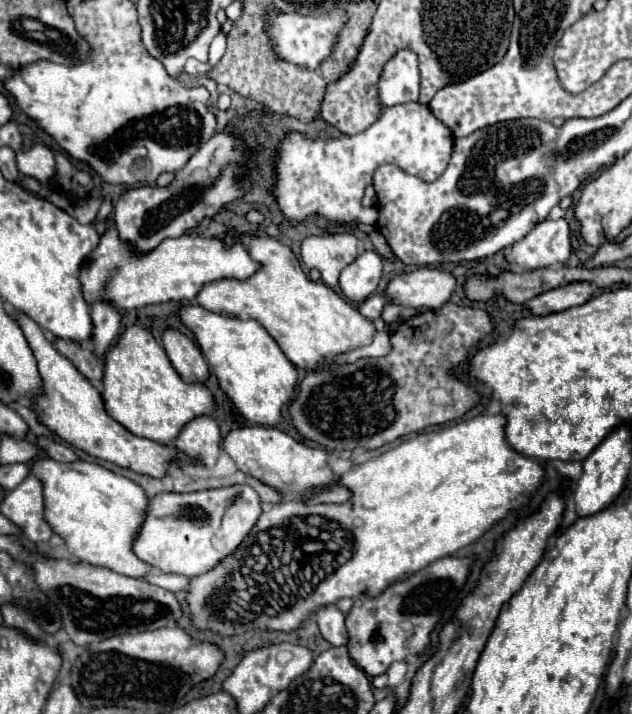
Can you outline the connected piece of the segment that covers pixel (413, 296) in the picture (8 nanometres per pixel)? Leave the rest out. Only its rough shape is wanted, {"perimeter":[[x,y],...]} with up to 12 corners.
{"perimeter":[[418,268],[390,280],[392,304],[438,310],[456,288],[450,272]]}

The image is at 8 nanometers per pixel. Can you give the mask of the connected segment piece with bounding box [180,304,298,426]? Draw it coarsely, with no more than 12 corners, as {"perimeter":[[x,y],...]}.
{"perimeter":[[180,310],[242,416],[282,422],[298,370],[254,320]]}

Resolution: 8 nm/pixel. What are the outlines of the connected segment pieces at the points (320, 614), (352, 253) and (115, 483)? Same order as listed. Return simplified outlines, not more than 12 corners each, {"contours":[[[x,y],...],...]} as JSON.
{"contours":[[[334,604],[314,612],[320,634],[332,646],[348,644],[344,614]],[[352,234],[308,236],[304,264],[328,286],[358,256]],[[42,458],[46,522],[72,556],[130,578],[142,486]]]}

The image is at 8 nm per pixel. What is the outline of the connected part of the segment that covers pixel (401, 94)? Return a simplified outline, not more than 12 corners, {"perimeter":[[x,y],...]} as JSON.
{"perimeter":[[400,50],[380,76],[384,106],[416,102],[416,54]]}

